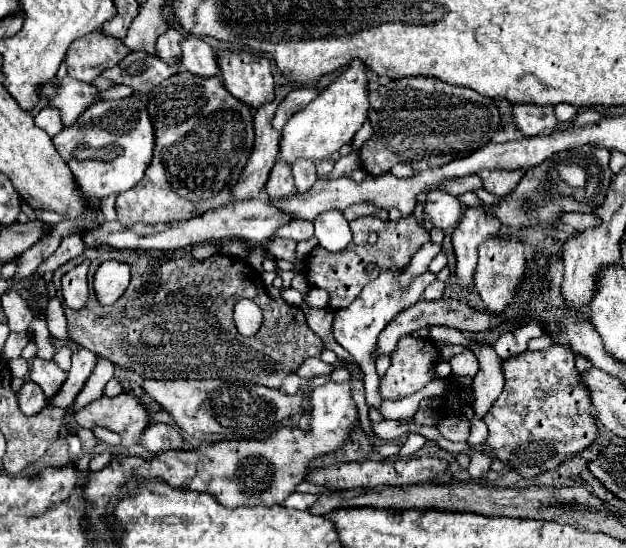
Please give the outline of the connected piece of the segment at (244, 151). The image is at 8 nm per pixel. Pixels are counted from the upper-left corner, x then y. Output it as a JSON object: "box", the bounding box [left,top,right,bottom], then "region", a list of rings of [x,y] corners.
{"box":[118,71,254,225],"region":[[[180,71],[180,85],[164,81],[152,87],[152,91],[148,93],[148,115],[154,127],[152,163],[148,165],[140,183],[118,195],[118,221],[124,225],[172,223],[178,219],[192,219],[196,215],[202,215],[210,207],[222,207],[232,203],[232,187],[240,179],[254,147],[252,109],[242,101],[234,99],[234,95],[226,91],[218,75],[200,77],[190,71]]]}

